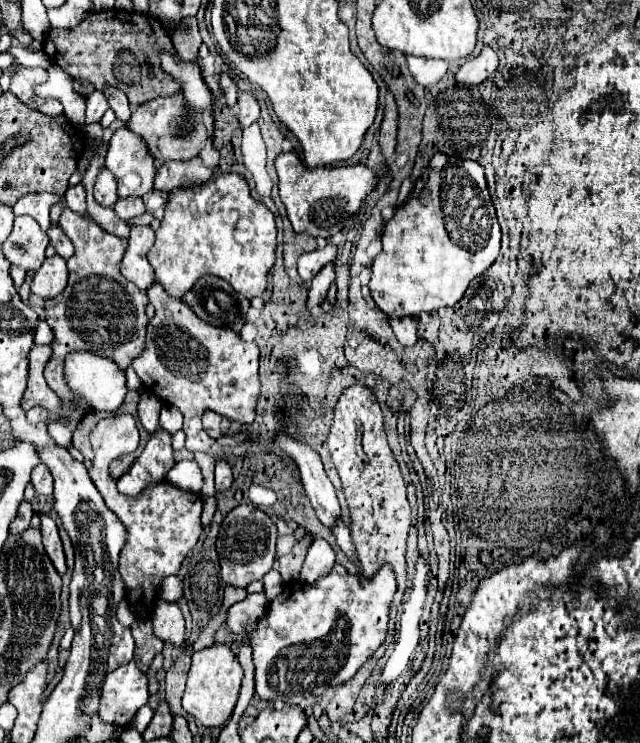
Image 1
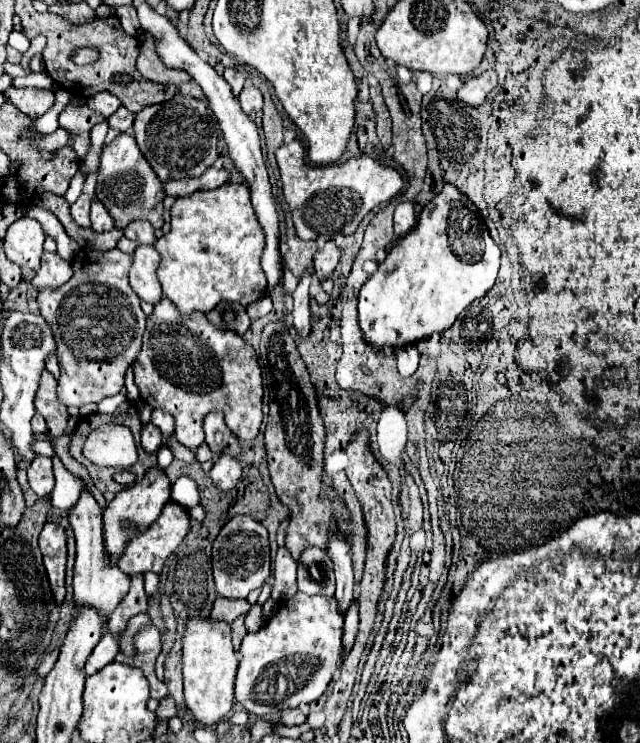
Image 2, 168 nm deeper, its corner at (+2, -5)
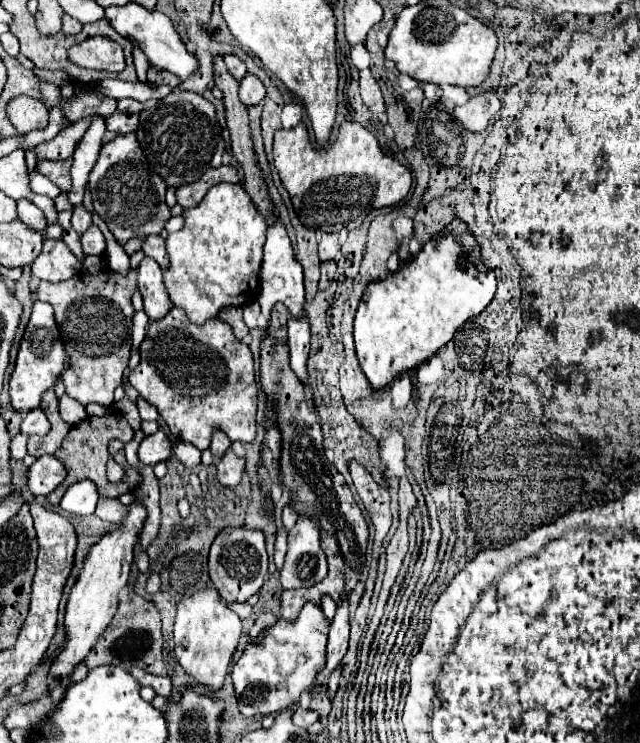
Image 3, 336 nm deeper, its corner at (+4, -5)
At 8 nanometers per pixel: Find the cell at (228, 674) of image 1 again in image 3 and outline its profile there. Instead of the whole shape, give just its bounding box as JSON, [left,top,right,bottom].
[173,586,241,690]

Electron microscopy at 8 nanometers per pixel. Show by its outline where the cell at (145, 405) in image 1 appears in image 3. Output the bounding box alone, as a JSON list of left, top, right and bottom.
[137,432,173,466]

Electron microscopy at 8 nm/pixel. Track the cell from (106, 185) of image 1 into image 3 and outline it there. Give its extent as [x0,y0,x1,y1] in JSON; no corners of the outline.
[81,224,107,256]

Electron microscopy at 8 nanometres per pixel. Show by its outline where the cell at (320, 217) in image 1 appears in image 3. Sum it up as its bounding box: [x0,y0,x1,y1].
[273,120,411,232]

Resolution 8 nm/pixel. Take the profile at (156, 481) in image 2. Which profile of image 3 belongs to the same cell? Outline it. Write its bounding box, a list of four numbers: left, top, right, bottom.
[47,500,147,704]

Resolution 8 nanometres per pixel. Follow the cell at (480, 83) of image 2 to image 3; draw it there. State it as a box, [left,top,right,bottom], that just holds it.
[455,90,501,132]

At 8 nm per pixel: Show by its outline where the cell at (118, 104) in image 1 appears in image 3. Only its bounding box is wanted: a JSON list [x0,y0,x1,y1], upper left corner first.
[107,112,139,134]

